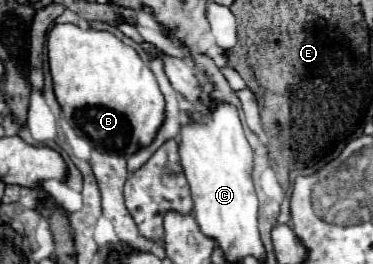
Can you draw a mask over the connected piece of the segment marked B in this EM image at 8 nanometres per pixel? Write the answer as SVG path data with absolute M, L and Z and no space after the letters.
M56 23L50 33L48 33L48 65L50 65L50 75L52 75L52 83L54 83L54 95L58 99L58 105L64 113L64 119L68 121L68 125L84 139L88 139L96 151L100 153L112 153L112 155L122 155L122 157L130 157L132 153L136 153L140 147L146 147L152 143L158 127L162 125L164 121L164 95L160 93L158 89L158 83L156 83L156 77L154 73L150 71L150 67L144 63L144 59L136 53L134 47L122 43L116 35L112 35L110 31L98 31L98 29L82 29L78 25L72 25L72 23Z

